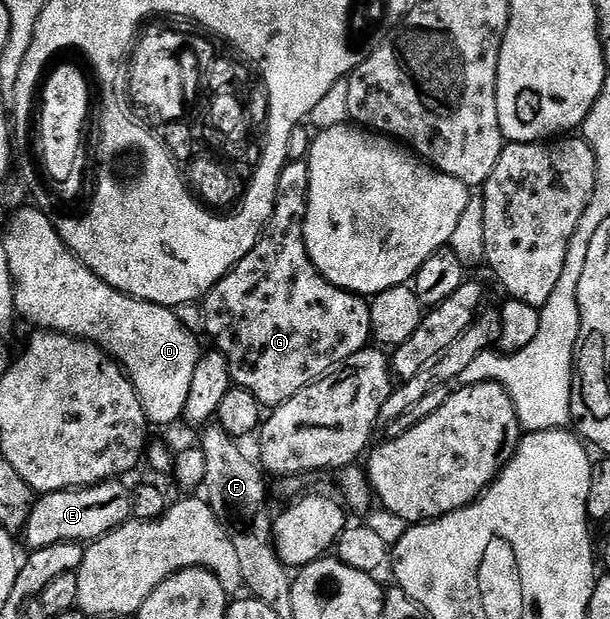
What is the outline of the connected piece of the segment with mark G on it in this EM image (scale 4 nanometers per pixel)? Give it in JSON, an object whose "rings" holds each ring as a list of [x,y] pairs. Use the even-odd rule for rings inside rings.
{"rings":[[[287,161],[284,169],[280,172],[280,180],[278,181],[278,199],[274,205],[272,216],[268,220],[266,229],[262,231],[262,237],[259,238],[257,244],[252,248],[252,252],[248,252],[248,256],[244,256],[244,260],[240,260],[214,287],[206,293],[204,305],[206,305],[206,330],[214,337],[213,345],[220,353],[226,357],[226,362],[230,365],[230,377],[233,385],[240,390],[252,392],[252,396],[256,396],[256,400],[263,408],[273,408],[284,404],[288,400],[292,400],[292,396],[296,396],[305,386],[310,386],[319,378],[326,377],[327,374],[338,369],[342,363],[346,362],[352,356],[356,356],[356,352],[367,349],[368,343],[371,341],[370,336],[370,303],[363,295],[353,294],[344,288],[340,288],[336,284],[332,284],[327,280],[316,268],[316,264],[312,264],[312,260],[306,251],[306,237],[302,235],[304,232],[306,209],[308,208],[308,200],[310,199],[310,164],[309,161],[294,162]]]}

